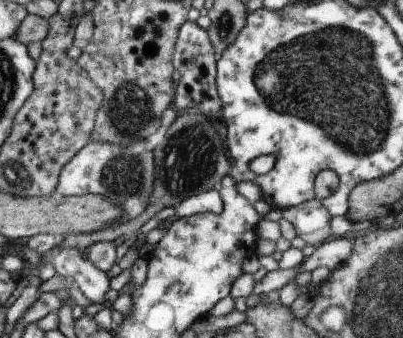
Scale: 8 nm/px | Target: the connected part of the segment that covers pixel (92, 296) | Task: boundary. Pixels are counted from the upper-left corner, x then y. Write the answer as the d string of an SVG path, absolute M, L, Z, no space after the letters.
M76 248L61 250L52 259L52 264L57 274L73 279L91 305L108 305L105 295L111 289L109 273L101 271L84 251Z

